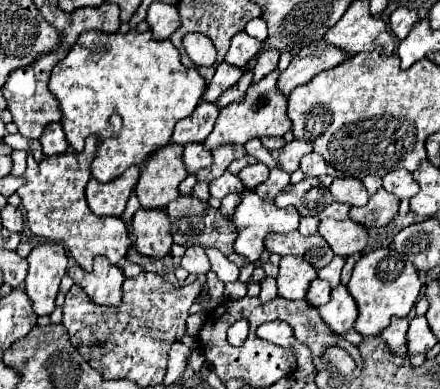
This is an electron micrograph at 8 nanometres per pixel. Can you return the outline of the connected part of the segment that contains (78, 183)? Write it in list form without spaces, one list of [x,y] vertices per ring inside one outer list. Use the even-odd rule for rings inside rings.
[[[95,134],[85,140],[83,152],[63,152],[47,156],[41,162],[35,162],[33,156],[27,156],[27,170],[23,174],[25,184],[17,190],[23,208],[27,212],[27,226],[35,236],[63,244],[69,254],[77,260],[83,270],[91,270],[93,258],[105,254],[111,264],[117,264],[131,246],[127,228],[117,216],[95,216],[85,202],[85,186],[91,178],[91,162],[99,142]]]

